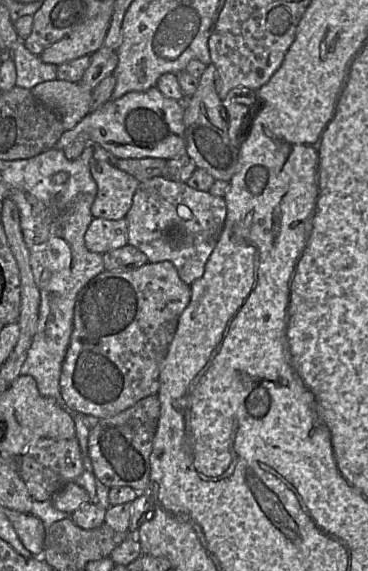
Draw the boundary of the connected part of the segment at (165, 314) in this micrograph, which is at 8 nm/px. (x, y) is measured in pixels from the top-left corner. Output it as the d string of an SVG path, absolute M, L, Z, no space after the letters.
M169 261L158 263L148 262L140 268L131 271L103 271L93 277L78 293L74 305L73 328L67 352L62 363L59 380L62 399L67 408L81 414L92 415L99 419L118 414L133 406L139 400L157 395L159 390L159 374L161 364L167 354L169 345L175 335L180 315L188 306L191 299L191 287L184 283L179 277L176 267Z

